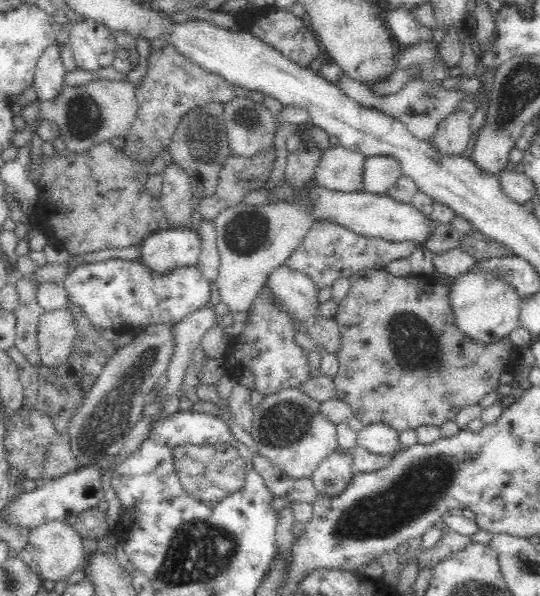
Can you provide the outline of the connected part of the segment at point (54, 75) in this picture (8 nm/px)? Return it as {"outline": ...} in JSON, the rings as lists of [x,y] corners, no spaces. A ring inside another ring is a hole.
{"outline":[[[56,44],[50,46],[39,58],[33,79],[33,88],[39,100],[52,98],[62,90],[66,70],[60,61]]]}

